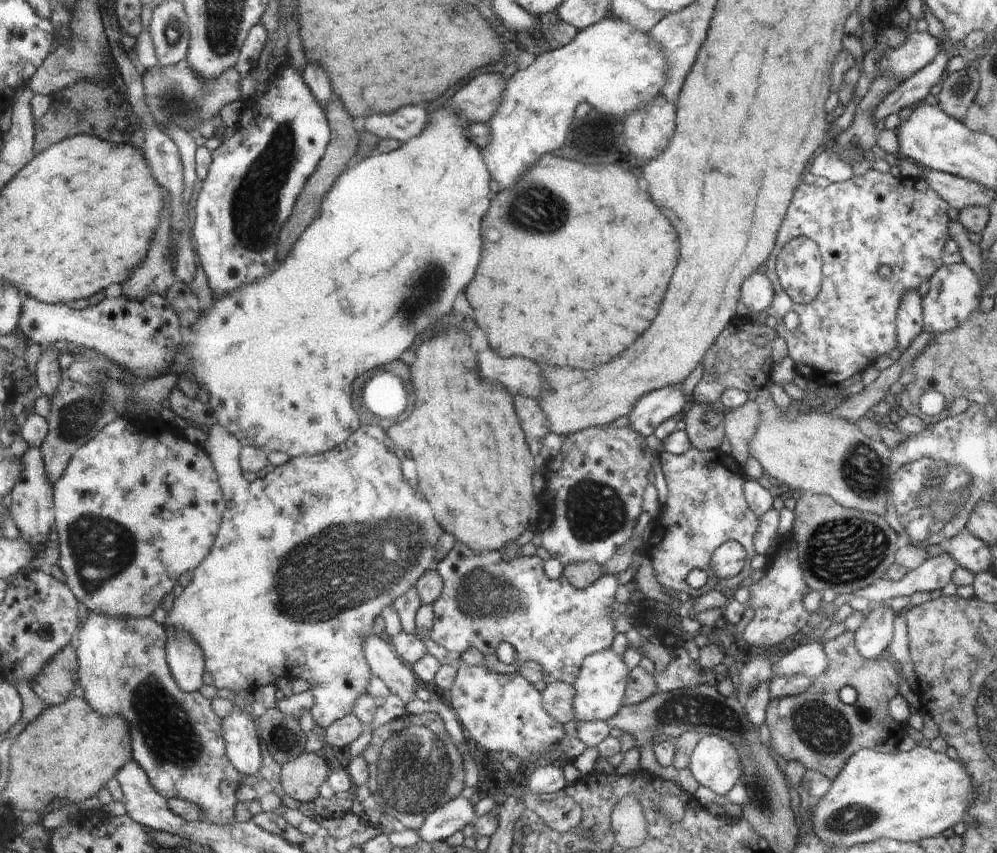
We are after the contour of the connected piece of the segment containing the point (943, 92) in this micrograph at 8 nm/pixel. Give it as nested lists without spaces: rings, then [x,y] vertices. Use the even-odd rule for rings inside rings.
[[[968,64],[959,71],[946,74],[935,90],[938,106],[950,118],[962,121],[964,114],[978,94],[980,75],[975,64]]]

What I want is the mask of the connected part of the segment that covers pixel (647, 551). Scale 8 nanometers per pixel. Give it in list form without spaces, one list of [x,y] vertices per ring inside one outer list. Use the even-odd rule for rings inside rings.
[[[662,447],[658,456],[658,464],[660,464],[660,468],[664,472],[664,478],[668,487],[668,498],[666,498],[664,506],[661,507],[658,518],[651,523],[653,532],[643,550],[644,555],[649,556],[652,560],[656,580],[664,588],[676,590],[676,592],[682,590],[691,597],[702,596],[702,594],[710,592],[710,590],[716,588],[718,582],[721,582],[719,590],[732,594],[738,588],[738,584],[754,571],[750,566],[750,560],[757,554],[757,552],[754,552],[754,538],[759,528],[755,511],[751,509],[751,505],[748,502],[744,502],[746,487],[744,486],[742,468],[740,468],[741,464],[738,464],[738,461],[732,455],[722,452],[720,449],[696,450],[691,448],[684,454],[673,455],[662,450]],[[726,541],[738,542],[744,548],[745,563],[742,564],[742,570],[736,576],[732,576],[728,580],[720,580],[710,570],[710,559],[714,550]],[[694,568],[706,572],[707,582],[705,587],[695,589],[686,582],[688,572],[694,570]]]

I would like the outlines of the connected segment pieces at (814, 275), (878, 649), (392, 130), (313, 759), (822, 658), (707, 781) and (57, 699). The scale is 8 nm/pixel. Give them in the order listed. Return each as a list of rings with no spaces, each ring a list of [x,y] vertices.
[[[797,236],[788,241],[776,255],[776,274],[791,300],[808,304],[822,284],[822,260],[816,243]]]
[[[891,602],[878,603],[876,608],[865,613],[860,628],[855,631],[855,646],[862,658],[874,660],[880,656],[892,638],[892,606]]]
[[[404,106],[396,114],[370,114],[364,120],[364,128],[378,138],[392,138],[398,142],[408,142],[423,133],[430,121],[430,115],[420,106]]]
[[[304,752],[281,766],[280,780],[284,792],[301,803],[314,801],[326,778],[328,766],[316,753]]]
[[[819,641],[797,646],[786,656],[774,659],[772,663],[772,671],[776,677],[792,675],[815,679],[826,674],[826,668],[828,658]]]
[[[701,735],[689,760],[696,782],[714,794],[728,794],[739,783],[742,763],[739,751],[728,739],[718,735]]]
[[[77,644],[68,645],[66,649],[58,653],[58,656],[51,660],[42,670],[40,676],[36,676],[31,681],[34,690],[43,698],[48,706],[63,705],[76,690],[76,686],[81,685],[79,650]]]

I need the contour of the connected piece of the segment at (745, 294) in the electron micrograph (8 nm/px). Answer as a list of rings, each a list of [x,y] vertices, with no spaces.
[[[751,274],[743,282],[742,300],[751,314],[759,314],[767,310],[774,298],[770,279],[765,274]]]

